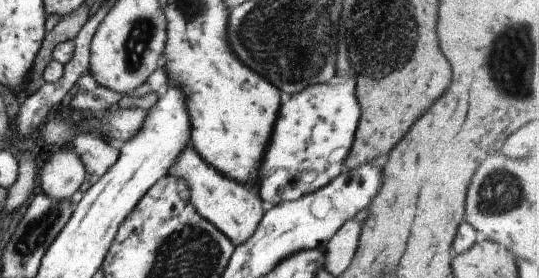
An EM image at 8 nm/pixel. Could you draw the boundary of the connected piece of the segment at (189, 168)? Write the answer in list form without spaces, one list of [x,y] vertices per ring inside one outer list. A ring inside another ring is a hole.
[[[192,144],[178,157],[168,174],[186,181],[190,191],[190,202],[195,211],[213,224],[233,245],[247,243],[259,227],[265,210],[257,188],[245,187],[233,180],[225,179],[225,176],[216,172],[199,157]]]

